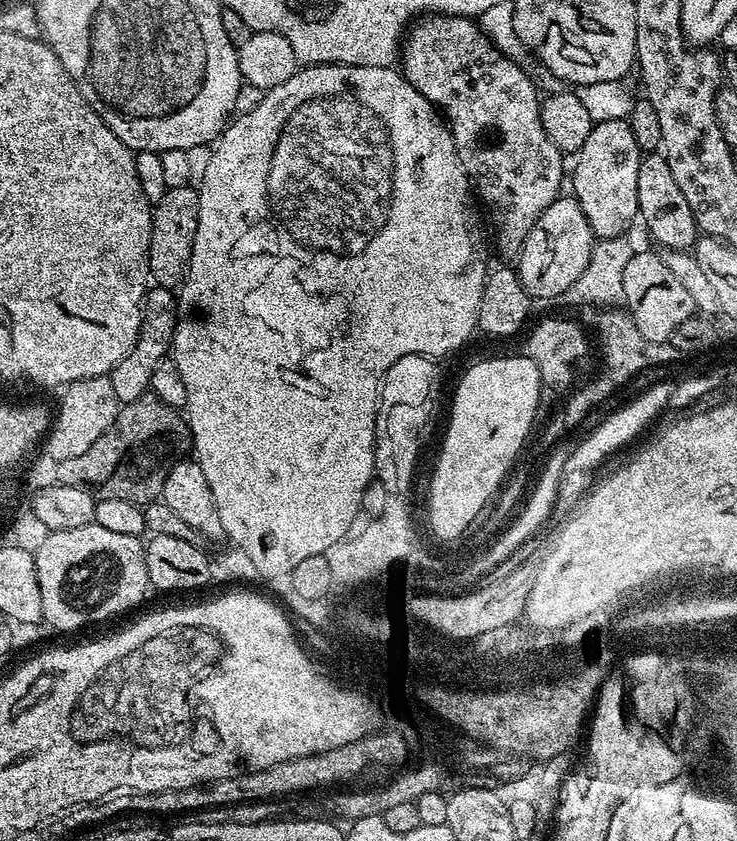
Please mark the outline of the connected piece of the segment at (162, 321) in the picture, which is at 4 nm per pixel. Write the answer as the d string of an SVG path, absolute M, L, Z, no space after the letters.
M153 287L144 297L144 317L140 320L140 333L126 358L118 362L110 373L114 382L114 394L121 405L126 405L140 399L152 387L154 366L162 362L171 353L172 339L176 333L176 310L178 300L167 288Z

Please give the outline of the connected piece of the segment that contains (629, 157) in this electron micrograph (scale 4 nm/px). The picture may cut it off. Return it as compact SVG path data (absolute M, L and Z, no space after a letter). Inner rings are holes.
M627 119L593 123L586 142L582 142L579 152L575 153L576 169L570 172L574 199L587 214L593 231L602 238L625 235L640 211L638 168L642 150L635 130L628 124Z

